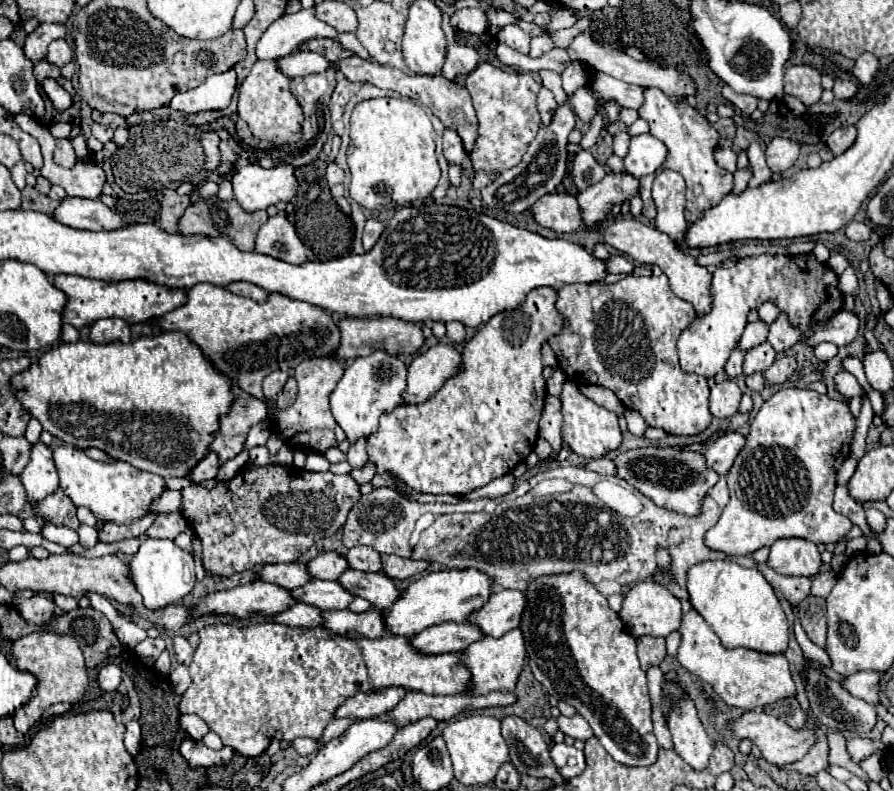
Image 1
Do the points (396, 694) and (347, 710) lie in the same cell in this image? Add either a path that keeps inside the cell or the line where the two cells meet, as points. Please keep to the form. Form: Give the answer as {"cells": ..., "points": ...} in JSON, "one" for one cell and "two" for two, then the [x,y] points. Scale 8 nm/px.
{"cells":"one","points":[[354,712]]}

